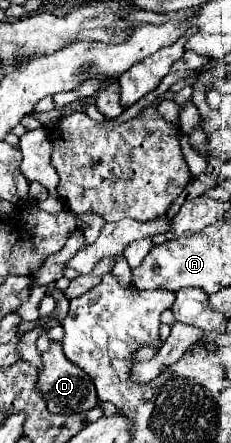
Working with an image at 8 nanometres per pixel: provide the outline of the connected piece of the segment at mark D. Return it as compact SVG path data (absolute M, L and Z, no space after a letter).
M51 342L49 350L41 356L41 360L43 360L43 372L37 380L37 388L41 390L51 414L77 414L77 412L87 412L97 406L99 400L95 394L93 380L81 368L77 368L65 358L59 342Z

